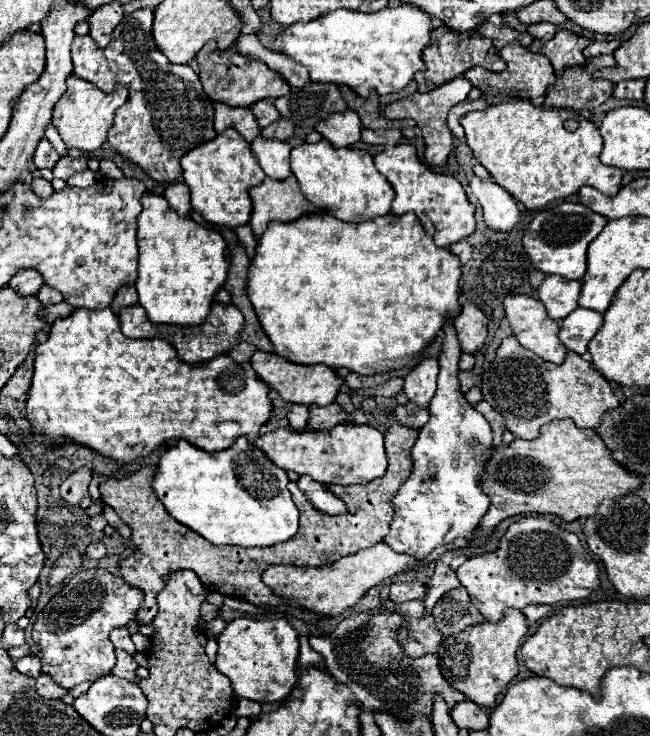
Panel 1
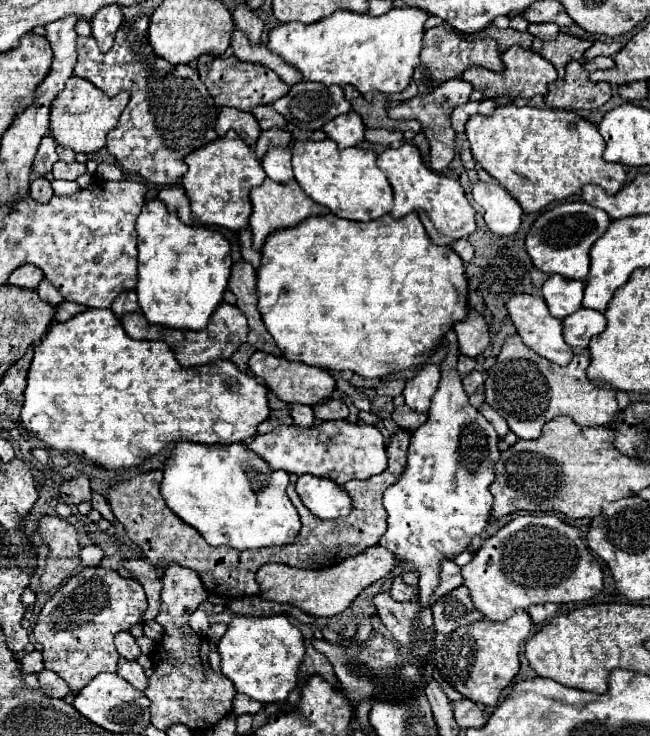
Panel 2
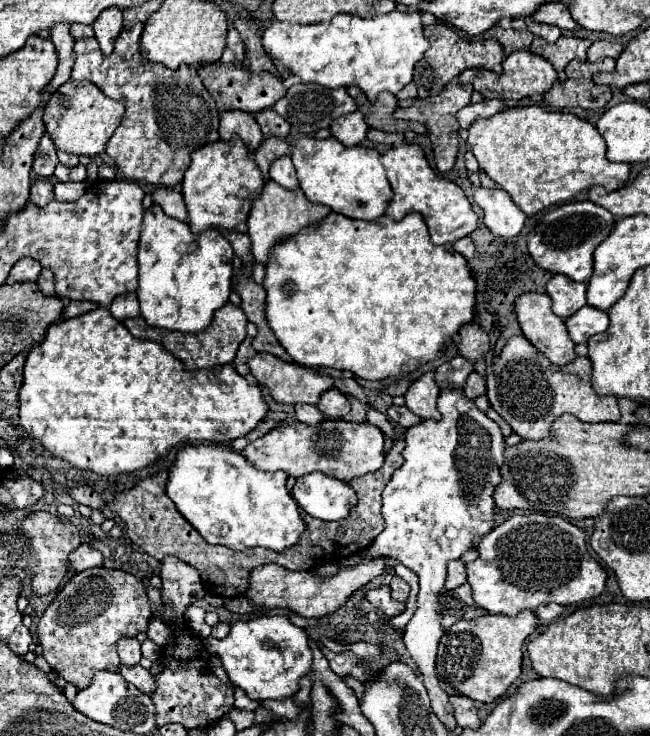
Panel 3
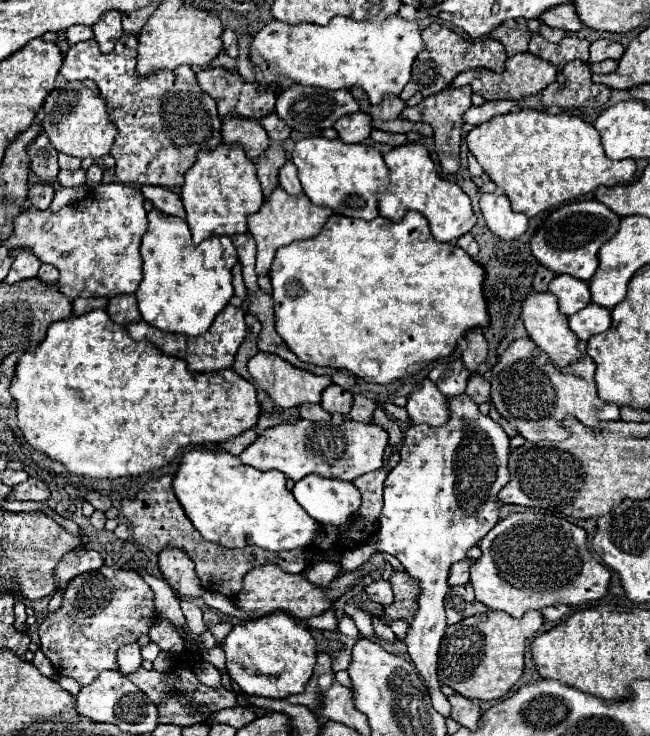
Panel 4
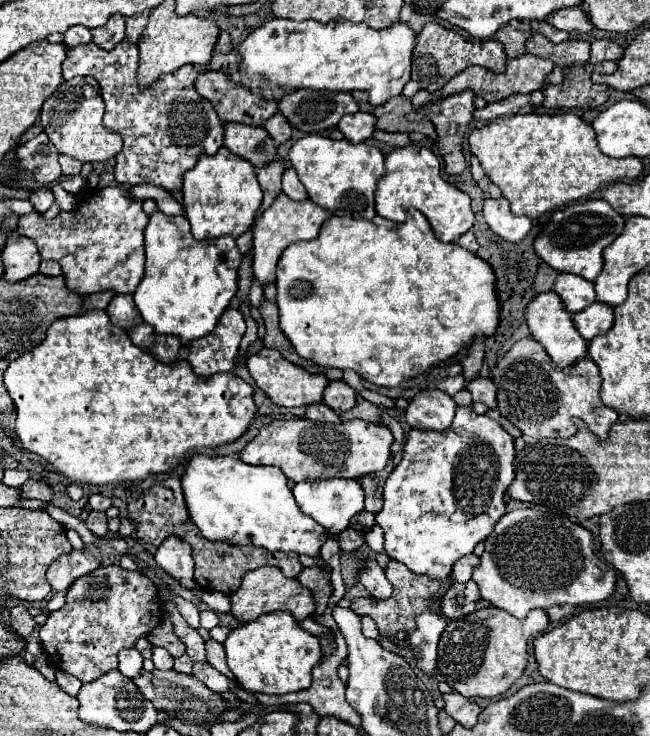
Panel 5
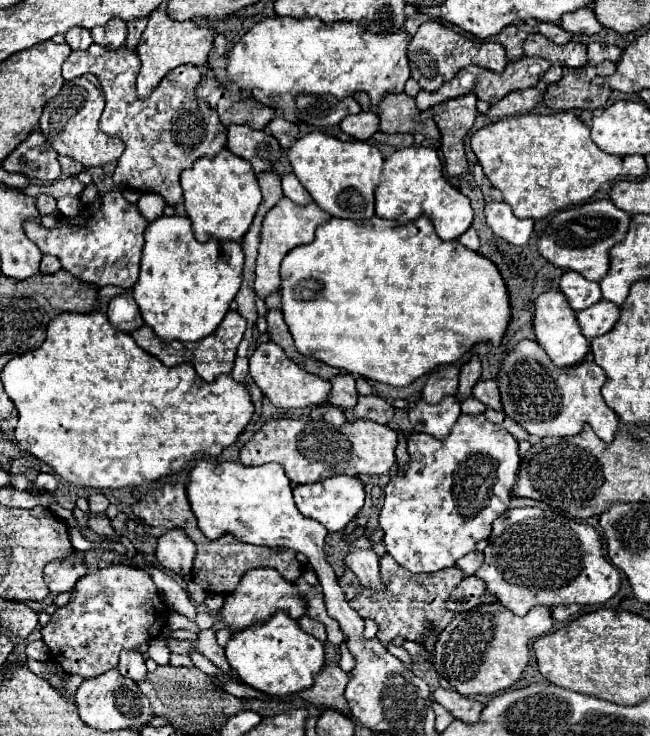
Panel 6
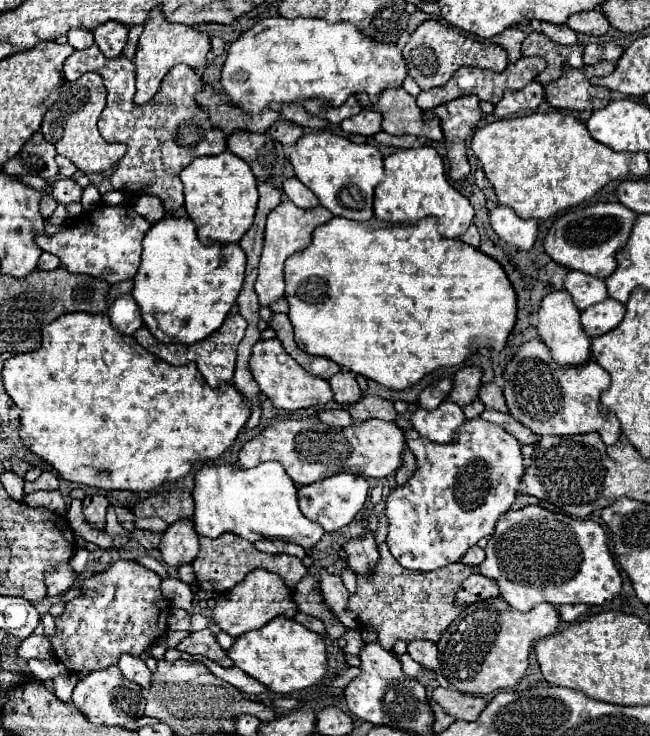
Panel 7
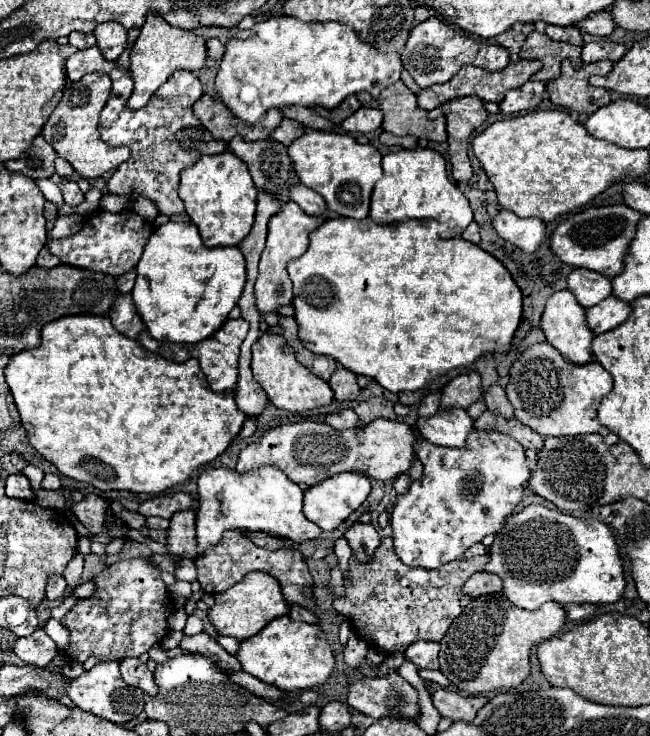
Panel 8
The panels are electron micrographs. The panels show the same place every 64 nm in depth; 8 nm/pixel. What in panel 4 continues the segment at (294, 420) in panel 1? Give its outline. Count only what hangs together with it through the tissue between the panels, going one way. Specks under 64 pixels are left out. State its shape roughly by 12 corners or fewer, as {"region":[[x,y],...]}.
{"region":[[300,404],[300,418],[312,422],[330,422],[320,404]]}

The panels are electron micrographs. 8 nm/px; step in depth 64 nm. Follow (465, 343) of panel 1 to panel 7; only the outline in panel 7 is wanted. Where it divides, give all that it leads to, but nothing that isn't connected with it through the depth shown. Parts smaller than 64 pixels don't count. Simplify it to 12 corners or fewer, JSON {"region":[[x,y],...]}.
{"region":[[466,366],[454,376],[446,400],[466,406],[482,386],[478,366]]}

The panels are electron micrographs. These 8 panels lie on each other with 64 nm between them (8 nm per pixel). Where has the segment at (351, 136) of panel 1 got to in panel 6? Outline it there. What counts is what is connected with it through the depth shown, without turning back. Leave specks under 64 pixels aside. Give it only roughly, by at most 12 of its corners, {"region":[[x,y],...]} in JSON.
{"region":[[374,112],[346,116],[340,128],[368,140],[378,132],[380,118]]}

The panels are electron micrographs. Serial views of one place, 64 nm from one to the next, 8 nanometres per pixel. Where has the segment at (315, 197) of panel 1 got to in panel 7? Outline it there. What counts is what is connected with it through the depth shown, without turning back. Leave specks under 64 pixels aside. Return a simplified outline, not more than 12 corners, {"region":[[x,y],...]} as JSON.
{"region":[[308,132],[296,178],[334,216],[372,218],[384,180],[376,146]]}

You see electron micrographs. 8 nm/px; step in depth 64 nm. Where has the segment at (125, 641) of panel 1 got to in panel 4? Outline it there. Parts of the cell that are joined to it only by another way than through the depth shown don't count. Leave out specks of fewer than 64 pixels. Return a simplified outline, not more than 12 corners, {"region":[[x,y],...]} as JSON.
{"region":[[126,644],[118,650],[122,674],[138,672],[142,666],[140,646]]}

